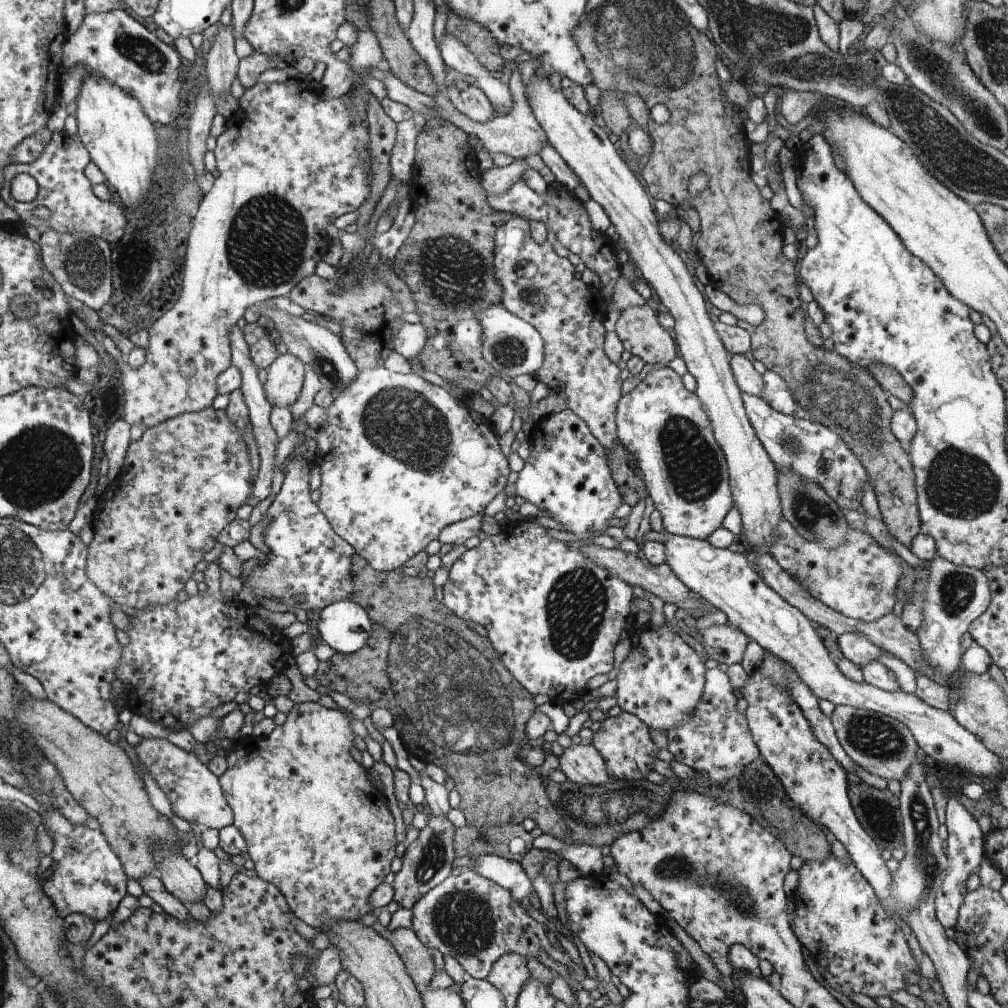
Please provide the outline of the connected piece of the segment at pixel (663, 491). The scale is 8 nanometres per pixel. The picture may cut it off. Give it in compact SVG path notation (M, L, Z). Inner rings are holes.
M662 367L659 370L654 370L648 373L644 380L642 380L630 393L622 395L617 413L620 446L630 450L630 452L634 454L638 466L640 466L642 472L644 472L643 481L645 482L647 491L654 501L655 508L658 509L658 512L661 514L665 532L706 540L714 530L723 526L725 518L728 516L730 508L732 508L733 491L729 483L729 467L725 459L725 453L721 449L717 439L714 438L713 427L711 426L709 415L706 414L706 411L701 405L700 399L696 396L696 393L688 392L688 390L686 390L682 377L671 367Z

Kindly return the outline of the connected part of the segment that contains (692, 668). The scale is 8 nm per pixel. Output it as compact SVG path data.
M669 624L654 633L648 627L650 640L632 649L620 666L615 697L622 711L637 715L650 729L666 734L693 718L707 682L706 666L680 636L670 632Z

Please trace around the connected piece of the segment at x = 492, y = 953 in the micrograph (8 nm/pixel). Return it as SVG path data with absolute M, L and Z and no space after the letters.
M468 869L468 871L462 872L458 876L451 874L444 882L441 882L414 903L411 929L422 941L422 944L430 950L436 948L436 950L440 950L443 956L456 958L465 971L474 979L486 979L492 972L493 965L500 960L502 955L518 953L524 958L528 955L538 958L538 951L544 950L554 960L566 964L573 971L576 980L582 982L587 975L584 965L580 962L574 962L561 944L554 946L548 939L543 924L532 920L524 912L522 906L520 908L516 908L516 906L520 906L520 904L516 904L514 894L508 889L493 880L484 878L477 871Z

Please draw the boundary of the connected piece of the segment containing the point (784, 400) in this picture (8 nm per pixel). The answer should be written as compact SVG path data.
M766 371L763 374L761 397L765 399L774 410L782 414L793 416L793 412L798 407L787 382L781 375L774 371Z

